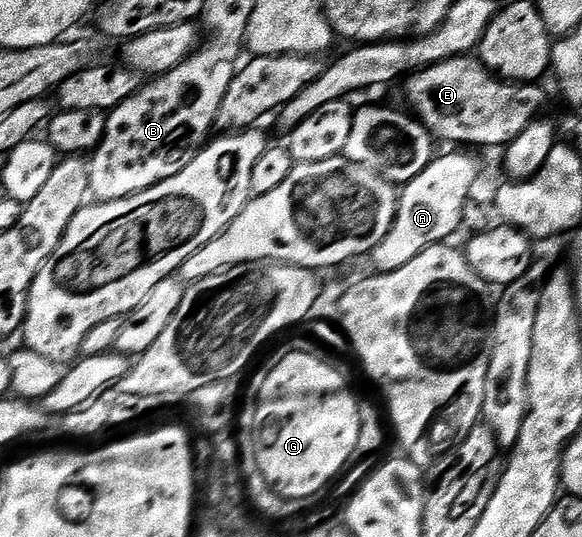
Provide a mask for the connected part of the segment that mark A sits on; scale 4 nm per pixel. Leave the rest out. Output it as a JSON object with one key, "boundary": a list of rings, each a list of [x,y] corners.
{"boundary":[[[439,153],[412,181],[401,187],[398,196],[398,211],[390,231],[372,252],[375,271],[387,274],[396,268],[404,268],[408,260],[420,256],[424,248],[445,243],[462,226],[464,204],[471,201],[470,189],[478,178],[478,162],[473,153]]]}

